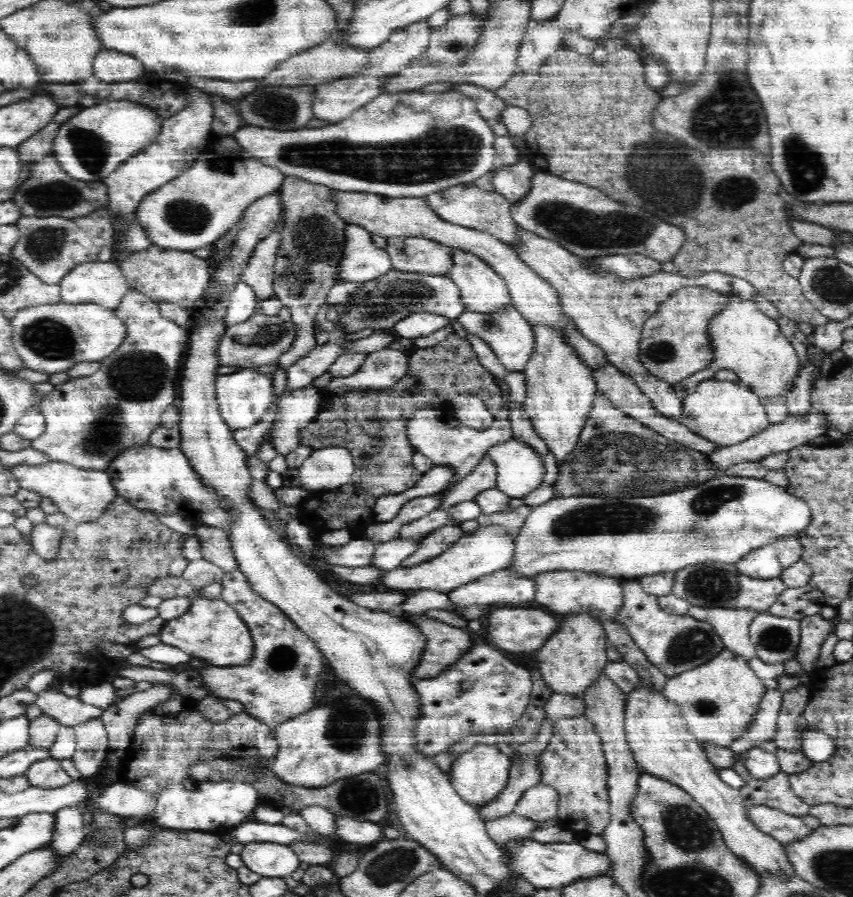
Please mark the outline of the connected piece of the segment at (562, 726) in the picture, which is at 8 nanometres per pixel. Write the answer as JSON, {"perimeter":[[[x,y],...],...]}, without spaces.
{"perimeter":[[[584,715],[562,718],[555,722],[552,739],[547,749],[540,754],[540,782],[548,783],[556,788],[559,794],[558,826],[571,831],[577,836],[599,834],[602,836],[610,824],[610,803],[607,791],[608,767],[605,761],[604,739],[601,738],[595,724]]]}

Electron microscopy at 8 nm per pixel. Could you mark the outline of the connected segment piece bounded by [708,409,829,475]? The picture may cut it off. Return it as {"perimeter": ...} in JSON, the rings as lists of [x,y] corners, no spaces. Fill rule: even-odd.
{"perimeter":[[[809,409],[803,417],[787,415],[782,422],[773,425],[769,424],[761,433],[744,442],[714,450],[714,452],[708,454],[708,459],[712,461],[712,465],[716,466],[716,470],[719,470],[720,475],[724,475],[723,470],[726,470],[732,463],[741,463],[744,461],[760,462],[761,458],[769,454],[789,451],[790,449],[796,448],[796,446],[807,445],[809,440],[816,438],[816,436],[824,435],[828,429],[826,415],[820,413],[820,411]]]}

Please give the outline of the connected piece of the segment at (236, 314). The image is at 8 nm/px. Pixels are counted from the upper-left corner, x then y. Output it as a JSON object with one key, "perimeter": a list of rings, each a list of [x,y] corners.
{"perimeter":[[[238,280],[236,286],[225,294],[223,321],[229,327],[232,324],[248,320],[258,310],[260,303],[251,288],[242,280]]]}

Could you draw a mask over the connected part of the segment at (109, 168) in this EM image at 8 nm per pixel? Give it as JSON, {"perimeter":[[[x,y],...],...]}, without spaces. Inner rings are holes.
{"perimeter":[[[129,100],[104,102],[82,108],[61,124],[53,138],[52,156],[70,177],[86,182],[105,179],[127,158],[148,146],[159,133],[162,118],[144,104]]]}

